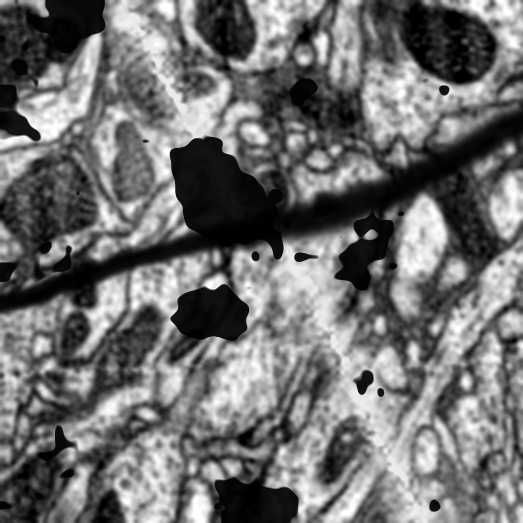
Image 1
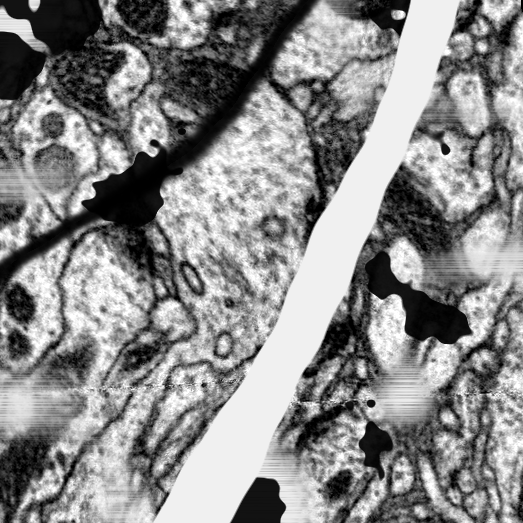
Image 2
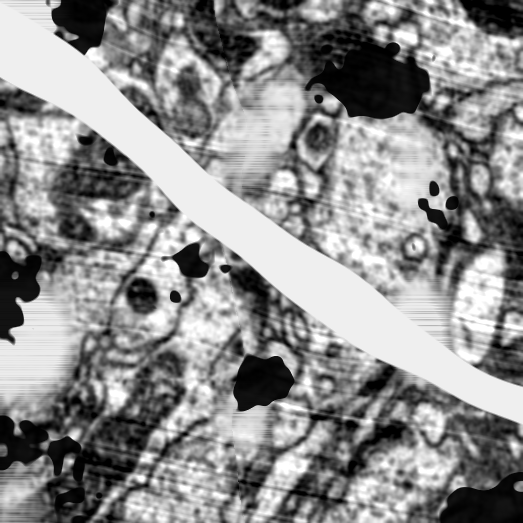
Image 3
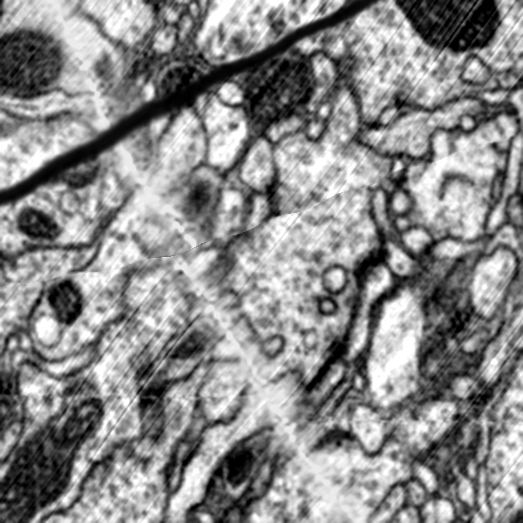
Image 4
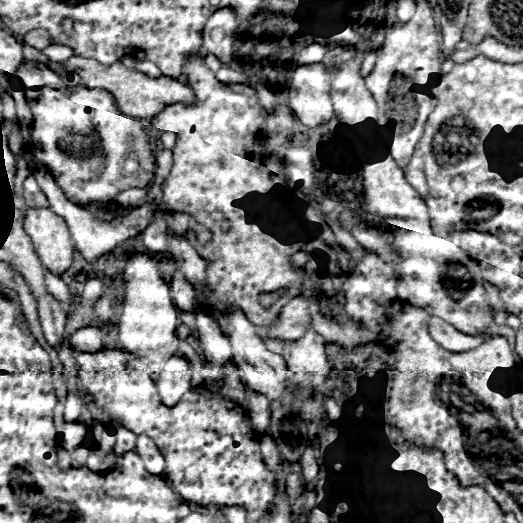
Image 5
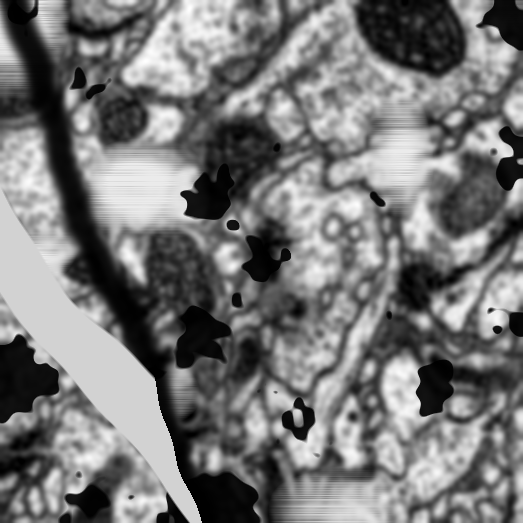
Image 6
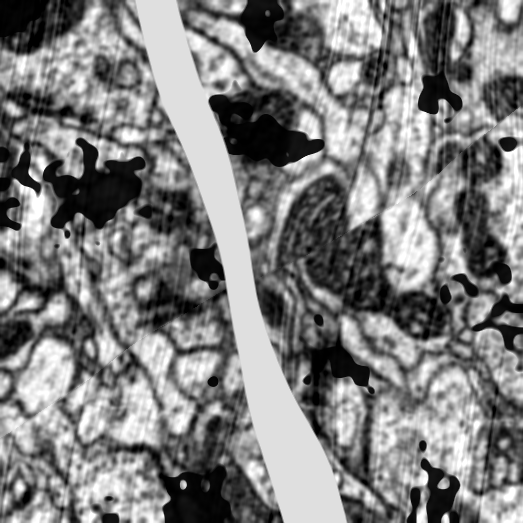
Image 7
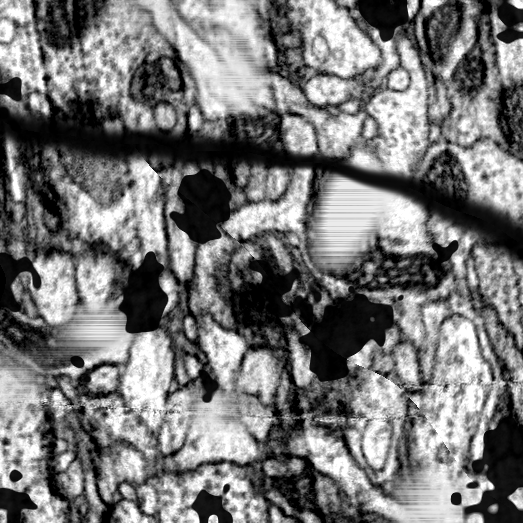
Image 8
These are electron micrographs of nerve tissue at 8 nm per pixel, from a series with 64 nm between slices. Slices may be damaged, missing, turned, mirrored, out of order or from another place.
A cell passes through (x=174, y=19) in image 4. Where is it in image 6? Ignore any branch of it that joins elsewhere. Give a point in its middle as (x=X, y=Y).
(x=87, y=47)

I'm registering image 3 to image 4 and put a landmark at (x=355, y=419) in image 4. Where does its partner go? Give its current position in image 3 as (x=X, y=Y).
(x=416, y=414)

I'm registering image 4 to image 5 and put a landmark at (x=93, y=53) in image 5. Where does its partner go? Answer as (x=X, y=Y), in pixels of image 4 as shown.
(x=445, y=96)

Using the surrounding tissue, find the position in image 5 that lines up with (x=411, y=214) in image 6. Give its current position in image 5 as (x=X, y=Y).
(x=145, y=156)

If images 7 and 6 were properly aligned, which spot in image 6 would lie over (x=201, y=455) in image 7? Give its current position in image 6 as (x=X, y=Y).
(x=282, y=491)

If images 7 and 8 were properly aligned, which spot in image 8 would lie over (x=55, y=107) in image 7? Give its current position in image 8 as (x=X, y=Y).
(x=100, y=120)

